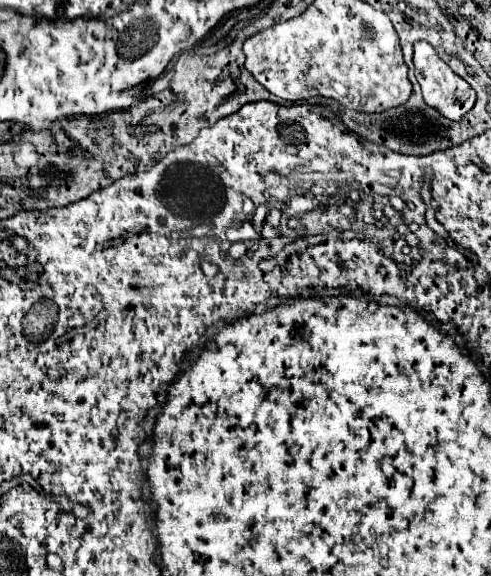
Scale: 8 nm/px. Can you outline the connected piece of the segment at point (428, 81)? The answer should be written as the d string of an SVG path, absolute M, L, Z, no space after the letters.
M415 41L415 57L413 57L413 63L415 63L415 75L417 75L417 81L421 85L425 103L429 107L437 109L443 117L447 117L451 121L463 119L465 113L475 103L475 91L469 87L469 83L465 79L461 79L459 75L455 75L453 69L437 55L437 51L427 41Z

